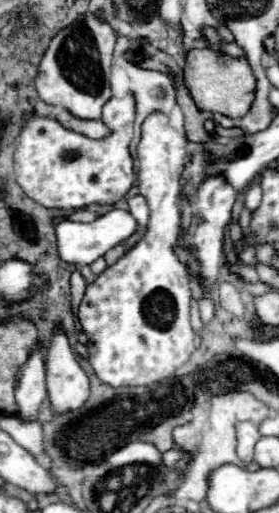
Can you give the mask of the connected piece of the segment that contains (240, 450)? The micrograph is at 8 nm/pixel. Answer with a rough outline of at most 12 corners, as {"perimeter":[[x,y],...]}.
{"perimeter":[[251,421],[237,429],[237,455],[245,465],[253,461],[253,445],[261,437]]}

